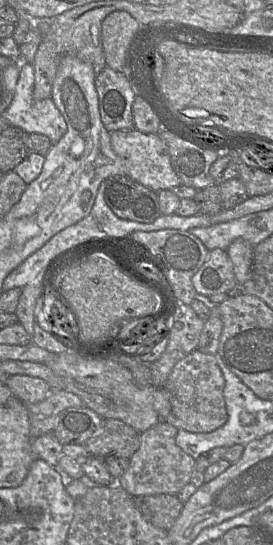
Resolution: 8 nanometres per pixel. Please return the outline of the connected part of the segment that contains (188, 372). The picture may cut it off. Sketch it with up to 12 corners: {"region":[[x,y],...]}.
{"region":[[195,349],[164,388],[166,420],[192,433],[227,422],[225,379],[214,355]]}

